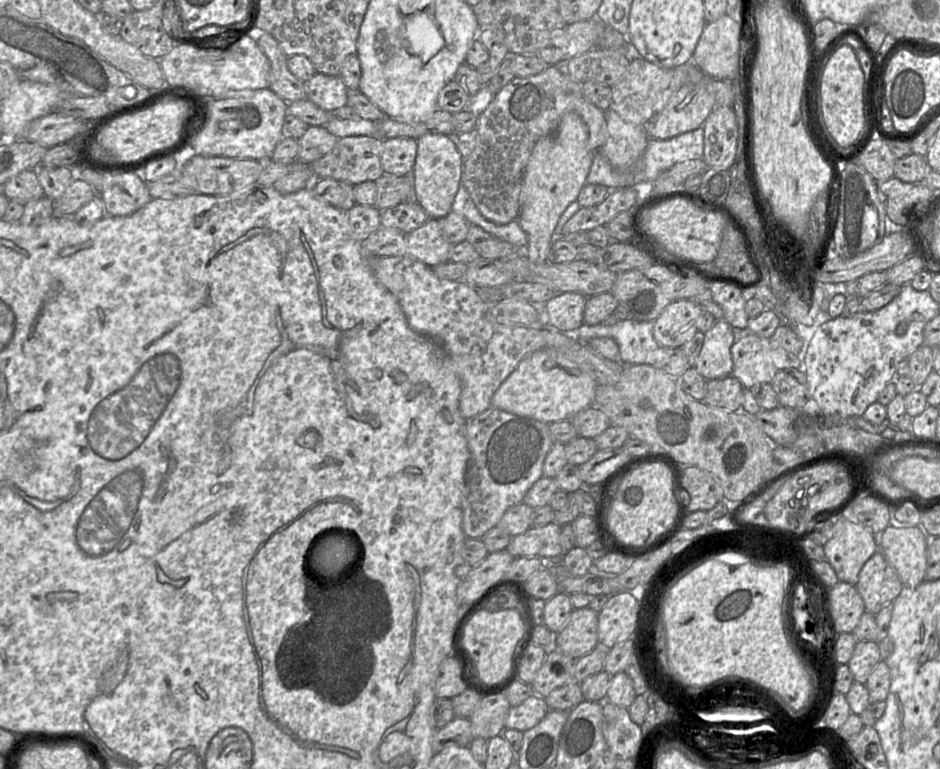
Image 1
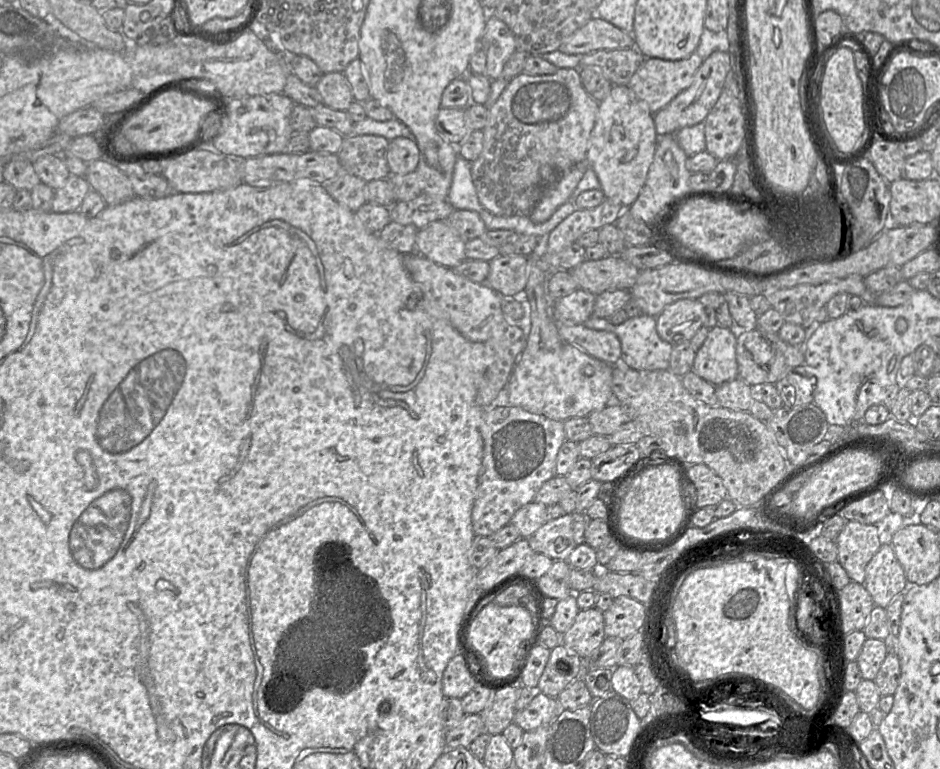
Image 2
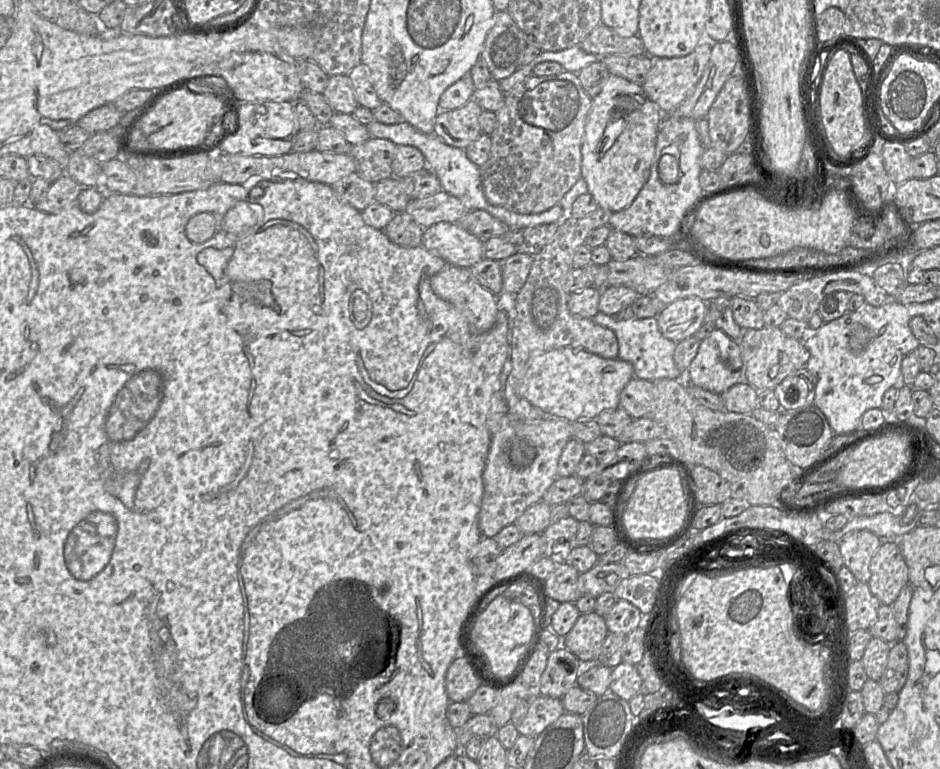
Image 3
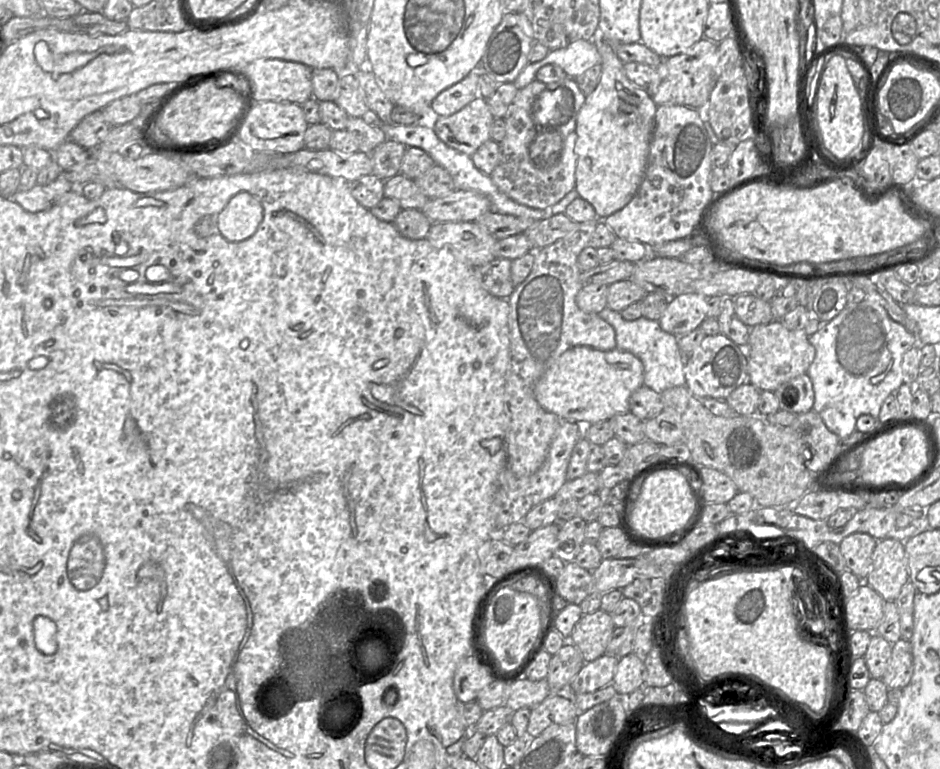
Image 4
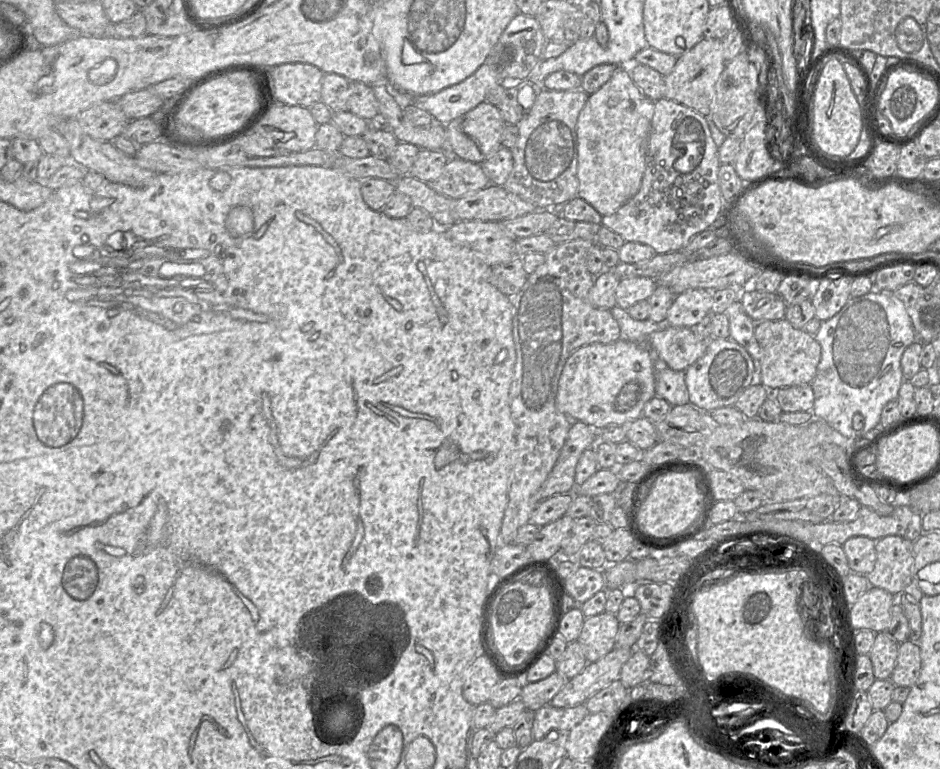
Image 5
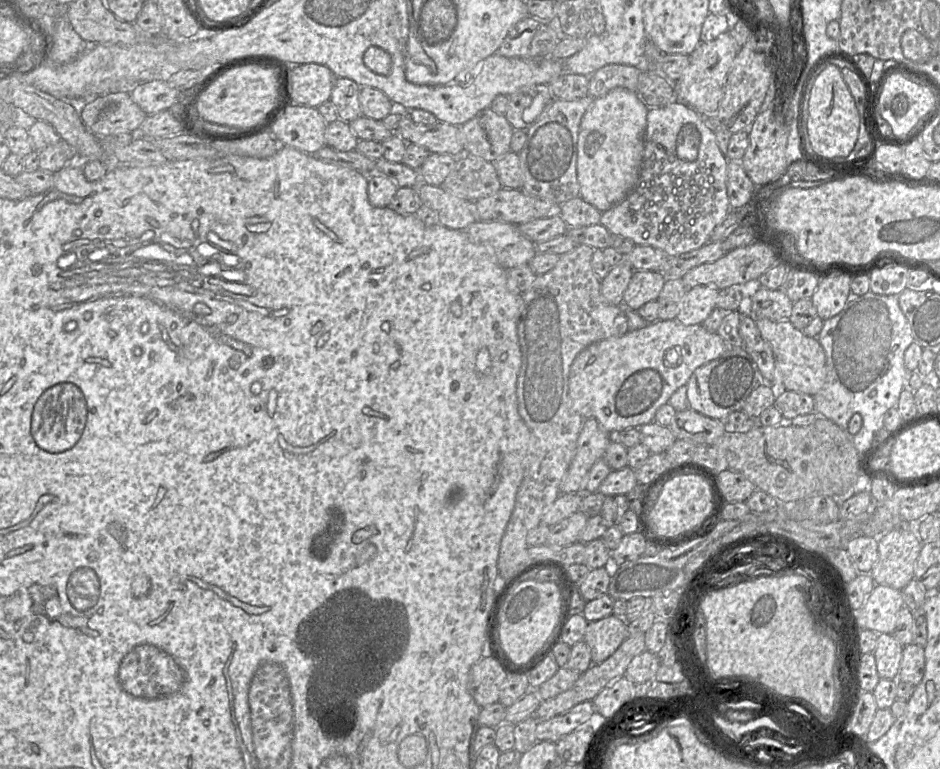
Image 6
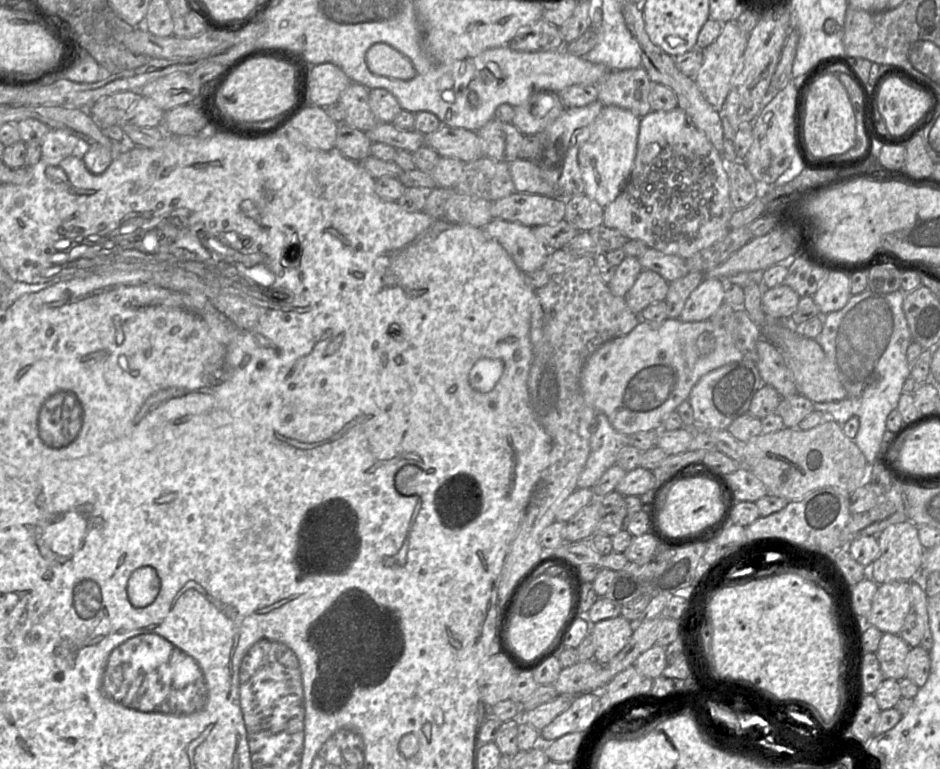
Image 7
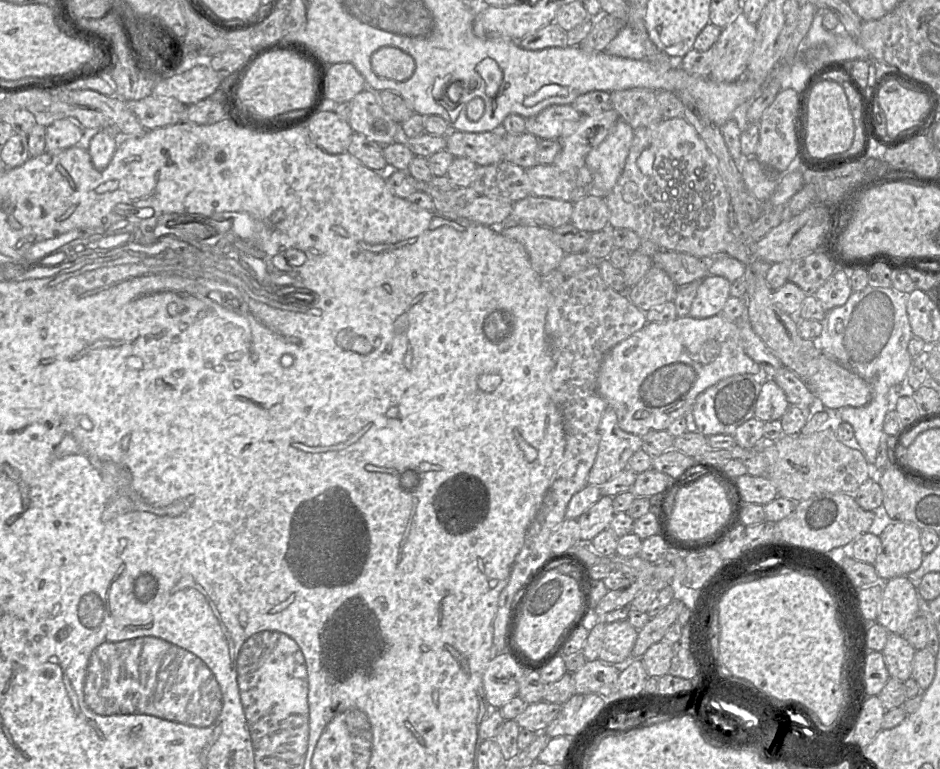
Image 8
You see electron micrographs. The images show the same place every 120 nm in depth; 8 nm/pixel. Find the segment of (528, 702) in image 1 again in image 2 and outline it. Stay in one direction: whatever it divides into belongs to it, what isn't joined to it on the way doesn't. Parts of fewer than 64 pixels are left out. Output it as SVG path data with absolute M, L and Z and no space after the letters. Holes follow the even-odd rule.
M536 690L535 697L523 710L516 711L513 723L524 732L541 726L549 726L560 714L561 706L557 698L552 698Z

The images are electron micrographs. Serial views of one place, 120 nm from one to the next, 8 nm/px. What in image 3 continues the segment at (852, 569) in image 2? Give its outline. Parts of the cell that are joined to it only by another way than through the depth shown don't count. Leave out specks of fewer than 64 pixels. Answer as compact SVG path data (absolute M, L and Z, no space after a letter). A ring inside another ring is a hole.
M868 530L852 531L838 542L846 566L857 582L867 583L870 578L870 562L882 539Z

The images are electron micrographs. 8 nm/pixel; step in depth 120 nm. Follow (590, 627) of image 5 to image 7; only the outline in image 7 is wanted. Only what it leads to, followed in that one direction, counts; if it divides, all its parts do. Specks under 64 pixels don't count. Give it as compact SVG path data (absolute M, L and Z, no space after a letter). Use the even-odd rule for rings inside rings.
M621 615L592 624L594 660L600 664L609 663L627 645L633 631L634 624Z

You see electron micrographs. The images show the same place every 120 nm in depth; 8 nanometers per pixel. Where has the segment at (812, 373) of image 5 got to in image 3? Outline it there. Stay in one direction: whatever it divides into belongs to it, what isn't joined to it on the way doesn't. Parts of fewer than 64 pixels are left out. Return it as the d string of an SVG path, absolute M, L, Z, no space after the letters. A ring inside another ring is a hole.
M779 327L746 330L738 341L744 365L743 381L757 390L775 389L787 376L805 367L810 358L803 341L787 336Z

